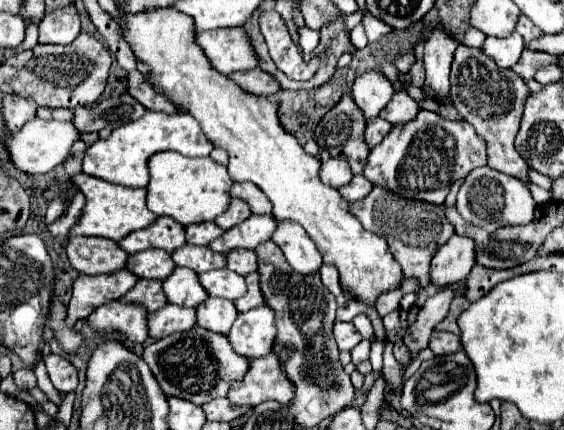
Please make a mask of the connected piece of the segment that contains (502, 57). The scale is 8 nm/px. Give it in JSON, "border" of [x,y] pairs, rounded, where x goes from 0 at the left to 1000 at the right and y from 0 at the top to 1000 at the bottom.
{"border":[[[908,77],[897,91],[862,86],[862,95],[855,105],[855,123],[872,133],[879,142],[879,151],[890,156],[890,160],[901,160],[901,156],[915,151],[926,119],[929,119],[929,95],[918,77]]]}

